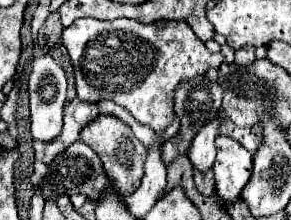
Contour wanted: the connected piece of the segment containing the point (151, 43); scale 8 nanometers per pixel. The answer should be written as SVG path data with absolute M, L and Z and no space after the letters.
M87 17L87 19L77 19L73 25L69 25L67 29L63 29L61 41L63 41L63 45L67 47L69 57L71 57L71 63L73 63L73 69L75 69L75 81L77 81L77 97L79 97L81 101L97 103L97 101L103 101L103 99L111 99L111 101L115 101L115 103L123 105L123 107L125 107L125 109L127 109L127 111L129 111L129 113L131 113L139 123L149 125L155 133L165 131L165 129L171 125L173 117L175 117L175 113L173 113L173 97L175 97L175 89L179 87L179 83L189 81L189 79L193 79L195 75L205 75L209 67L219 69L219 65L225 61L225 57L223 57L223 55L219 55L219 53L209 53L209 51L205 49L203 41L199 41L199 37L193 33L193 29L191 29L187 23L183 23L183 21L159 21L159 25L155 25L155 23L145 25L145 23L139 23L139 21L133 21L133 19L101 21L101 19Z

